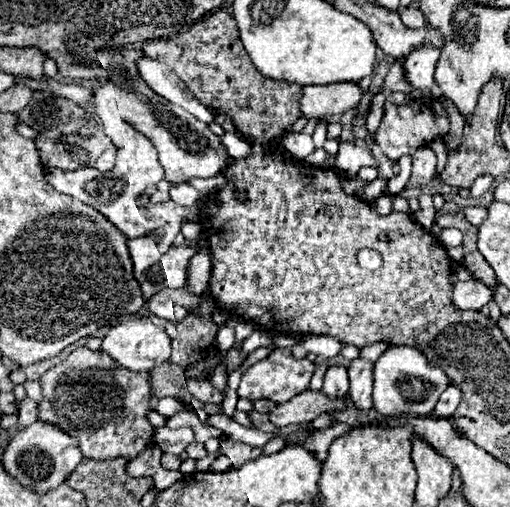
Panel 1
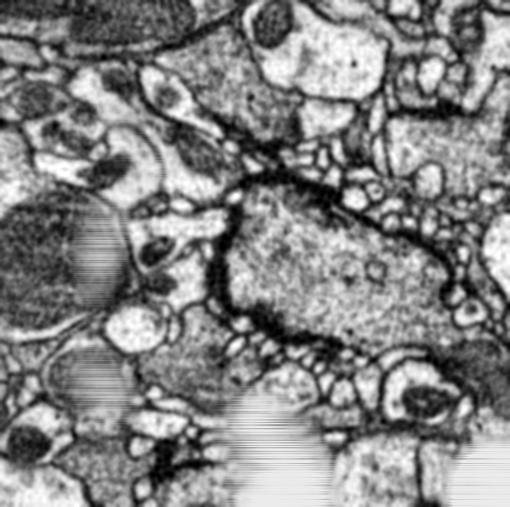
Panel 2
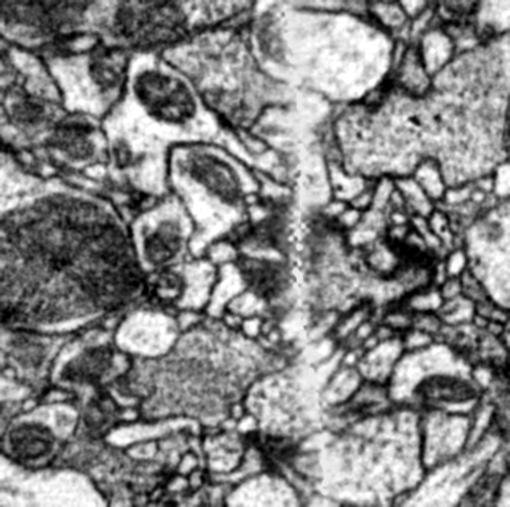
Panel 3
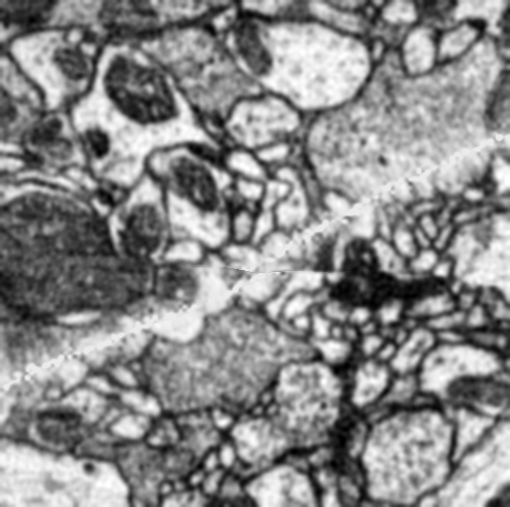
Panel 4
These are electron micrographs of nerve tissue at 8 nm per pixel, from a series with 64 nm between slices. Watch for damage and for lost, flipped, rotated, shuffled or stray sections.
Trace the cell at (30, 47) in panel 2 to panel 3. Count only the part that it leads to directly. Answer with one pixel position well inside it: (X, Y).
(38, 82)

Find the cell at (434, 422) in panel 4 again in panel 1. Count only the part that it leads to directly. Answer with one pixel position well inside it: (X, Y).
(369, 480)

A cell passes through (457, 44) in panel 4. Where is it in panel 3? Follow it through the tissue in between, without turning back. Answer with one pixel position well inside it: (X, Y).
(463, 42)

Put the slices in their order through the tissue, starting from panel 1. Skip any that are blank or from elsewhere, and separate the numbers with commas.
1, 2, 3, 4

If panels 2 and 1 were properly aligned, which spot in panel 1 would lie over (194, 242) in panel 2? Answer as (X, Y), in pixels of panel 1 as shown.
(188, 228)

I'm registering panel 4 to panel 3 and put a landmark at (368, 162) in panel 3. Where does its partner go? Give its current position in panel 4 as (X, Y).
(344, 173)

